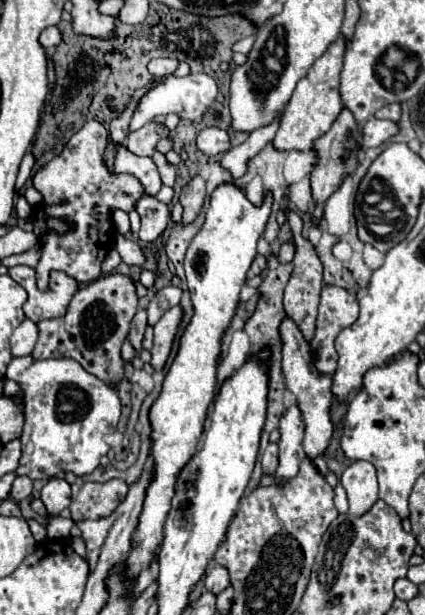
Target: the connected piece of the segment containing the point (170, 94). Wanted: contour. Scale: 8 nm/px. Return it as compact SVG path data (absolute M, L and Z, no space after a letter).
M203 72L201 74L189 74L185 78L169 76L167 80L157 80L157 86L151 92L147 92L147 96L143 96L143 100L139 102L139 108L135 108L129 128L139 130L147 122L151 122L155 116L167 116L171 112L177 114L177 116L183 116L191 122L199 122L205 108L211 106L215 96L217 96L217 84L211 76L207 76Z

